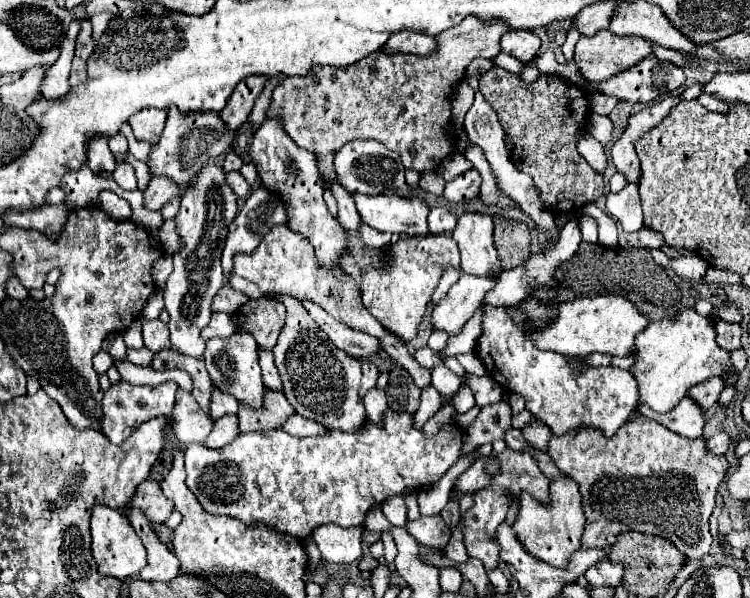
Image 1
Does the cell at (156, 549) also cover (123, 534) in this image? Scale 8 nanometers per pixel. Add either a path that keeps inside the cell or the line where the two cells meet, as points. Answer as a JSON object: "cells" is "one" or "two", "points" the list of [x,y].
{"cells":"two","points":[[123,509],[130,521],[131,527],[134,528],[136,534],[142,539],[147,552],[147,564],[140,570],[138,576]]}

